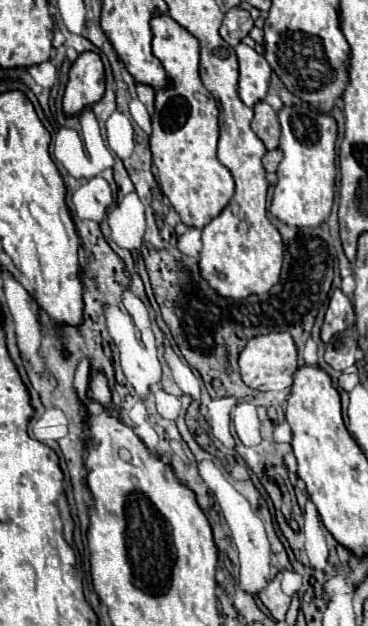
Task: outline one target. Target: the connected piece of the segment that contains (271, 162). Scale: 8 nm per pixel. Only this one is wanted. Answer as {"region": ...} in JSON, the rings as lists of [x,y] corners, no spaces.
{"region":[[[279,148],[267,150],[267,154],[263,156],[263,166],[265,166],[265,170],[267,170],[267,172],[275,172],[281,158],[283,158],[283,152],[281,152]]]}

